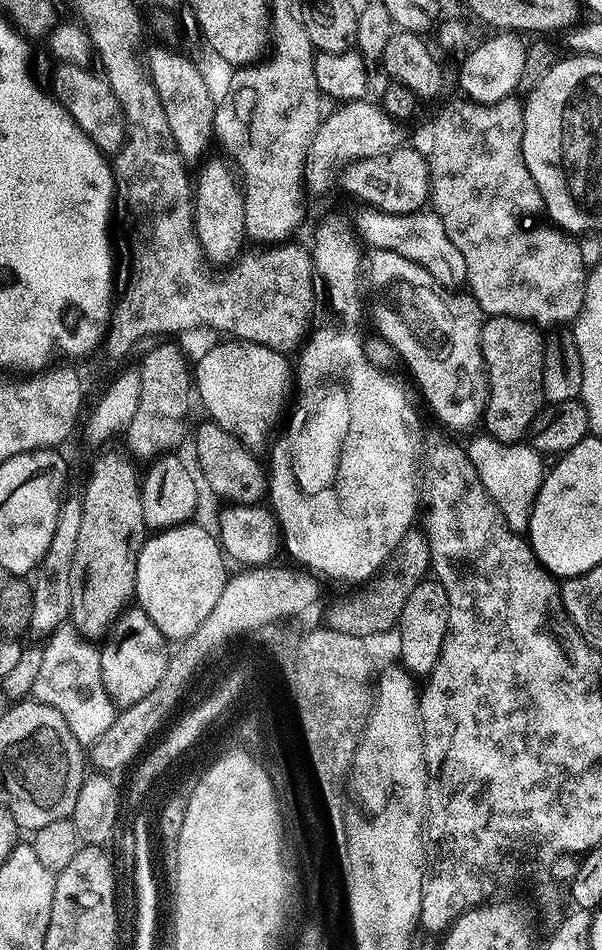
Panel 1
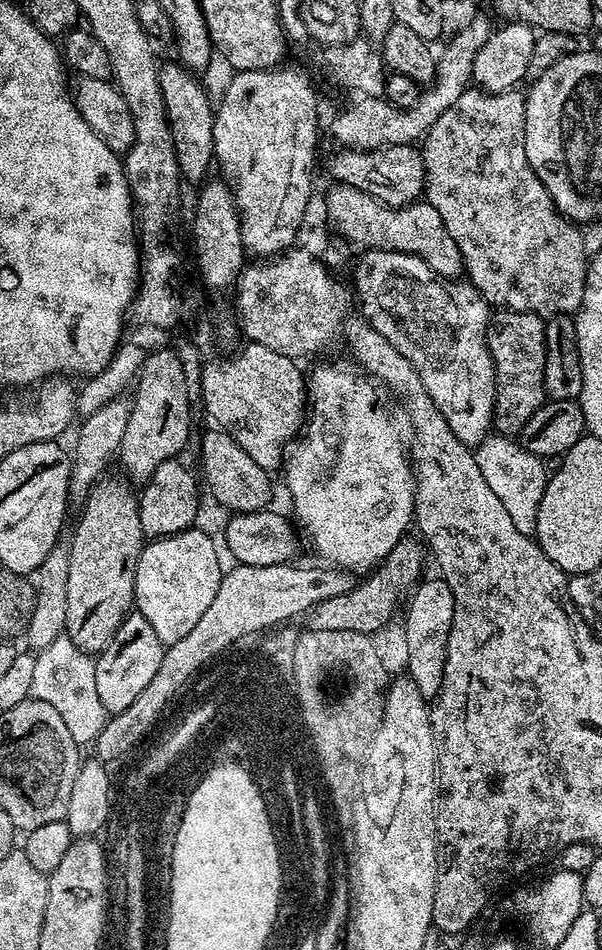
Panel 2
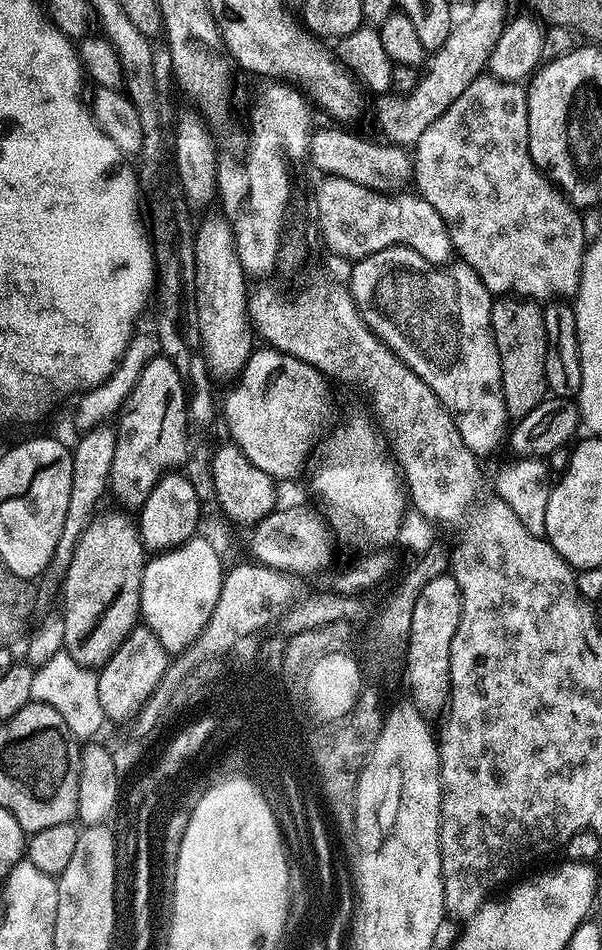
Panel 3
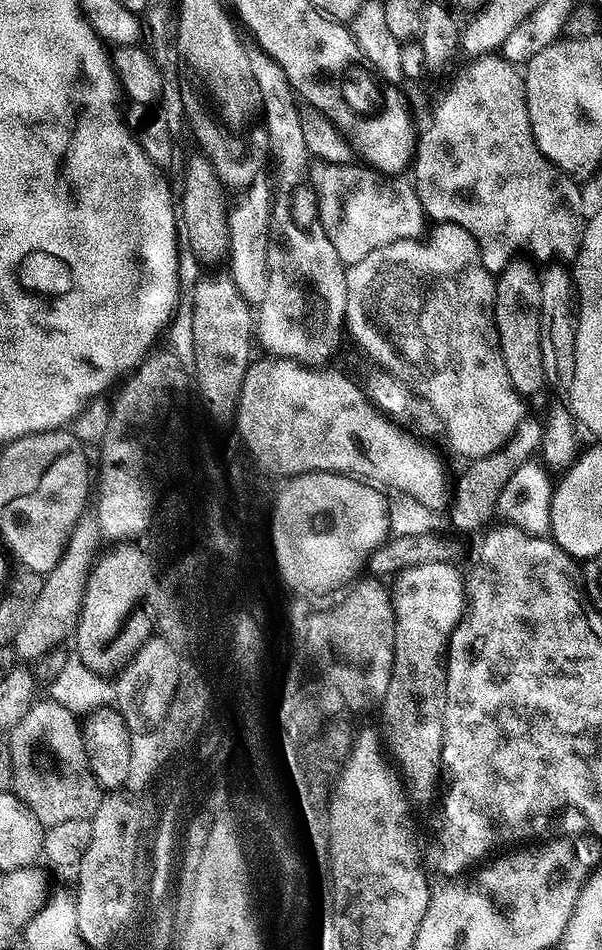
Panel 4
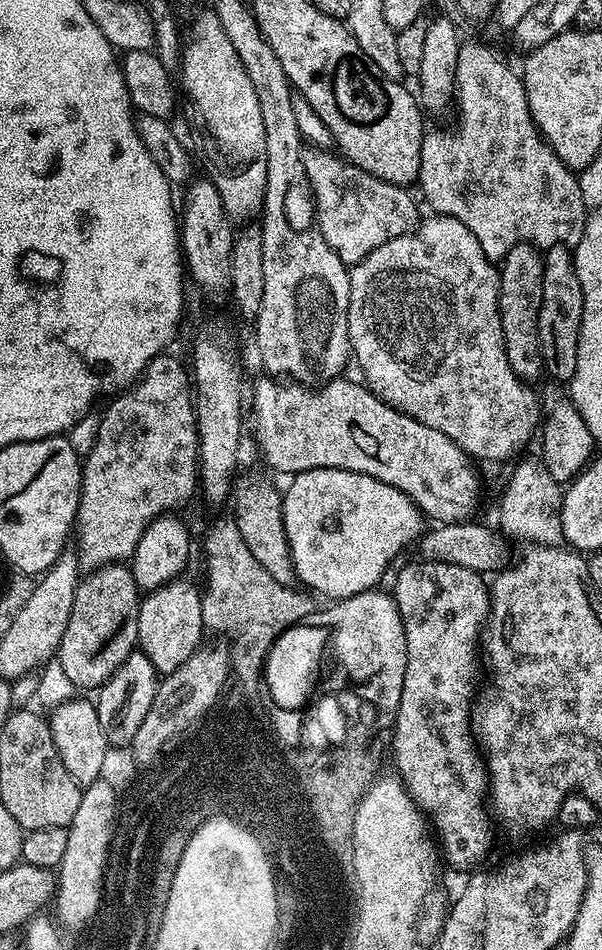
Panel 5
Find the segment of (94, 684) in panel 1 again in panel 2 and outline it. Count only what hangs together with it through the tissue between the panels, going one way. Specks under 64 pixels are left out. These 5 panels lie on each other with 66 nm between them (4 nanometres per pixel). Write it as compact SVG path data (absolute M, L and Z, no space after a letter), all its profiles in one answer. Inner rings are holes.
M67 636L56 639L36 656L31 697L54 707L81 746L91 745L108 719L107 708L98 694L95 659L74 646Z

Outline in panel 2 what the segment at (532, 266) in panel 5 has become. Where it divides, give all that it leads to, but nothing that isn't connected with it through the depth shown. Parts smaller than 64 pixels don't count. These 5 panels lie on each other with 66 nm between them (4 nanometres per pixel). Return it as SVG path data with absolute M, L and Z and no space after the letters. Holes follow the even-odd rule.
M500 310L491 317L488 326L488 349L496 375L496 409L492 422L497 433L509 438L520 434L527 420L546 403L545 323L545 317L534 312Z

